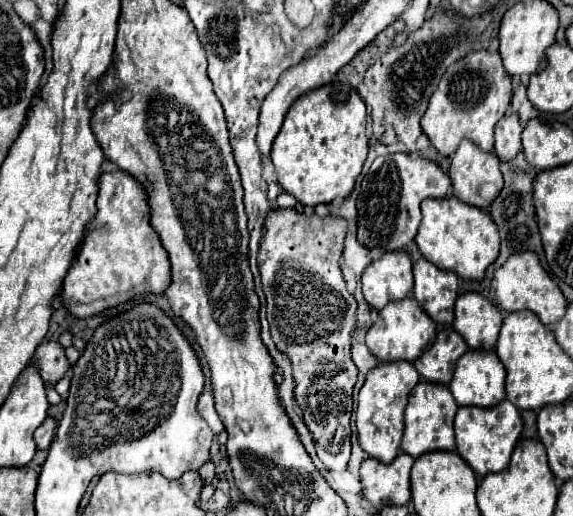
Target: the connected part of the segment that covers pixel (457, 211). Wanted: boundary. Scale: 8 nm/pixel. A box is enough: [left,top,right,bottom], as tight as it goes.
[416,197,500,281]

